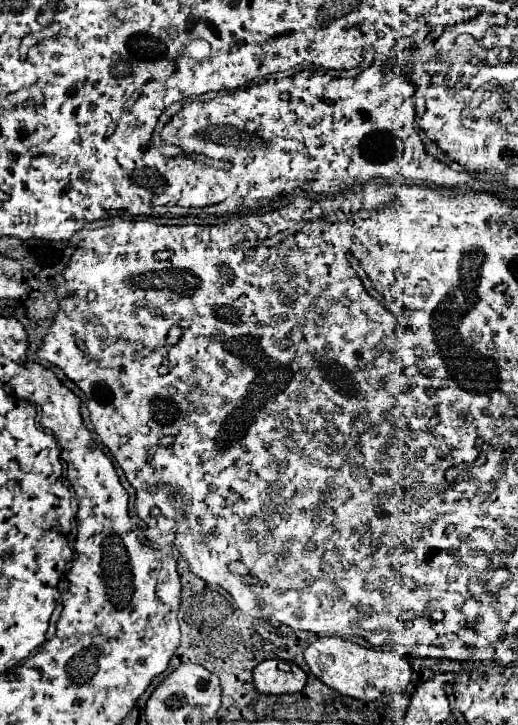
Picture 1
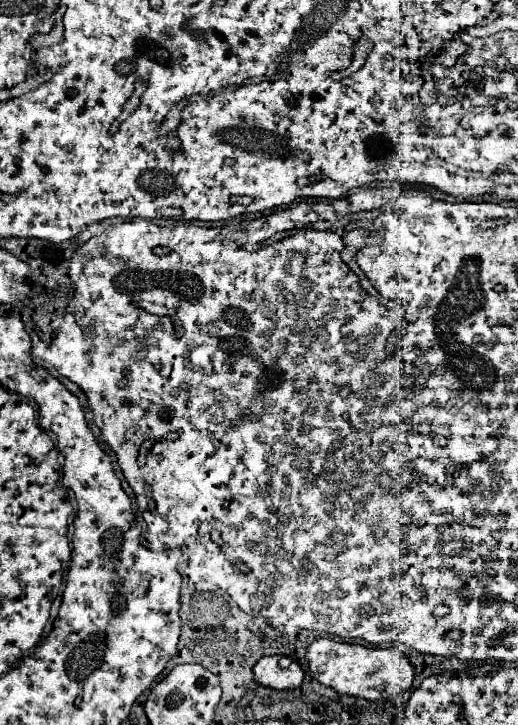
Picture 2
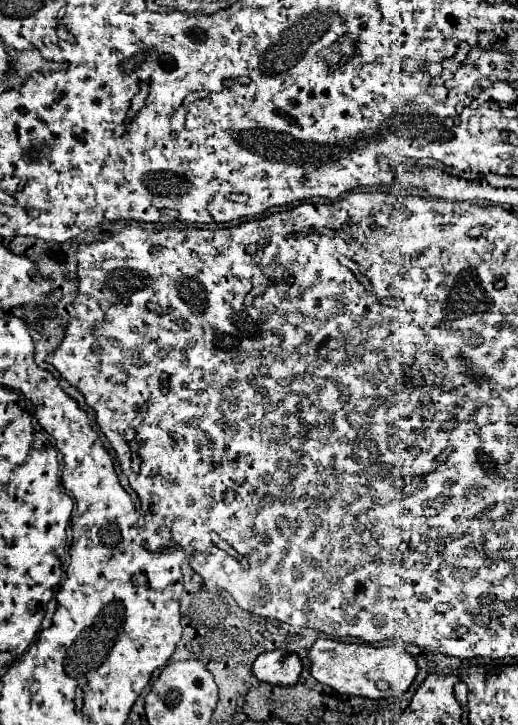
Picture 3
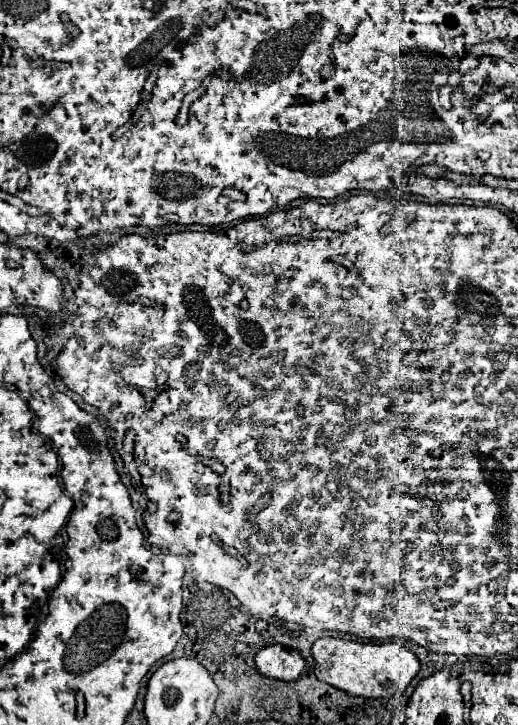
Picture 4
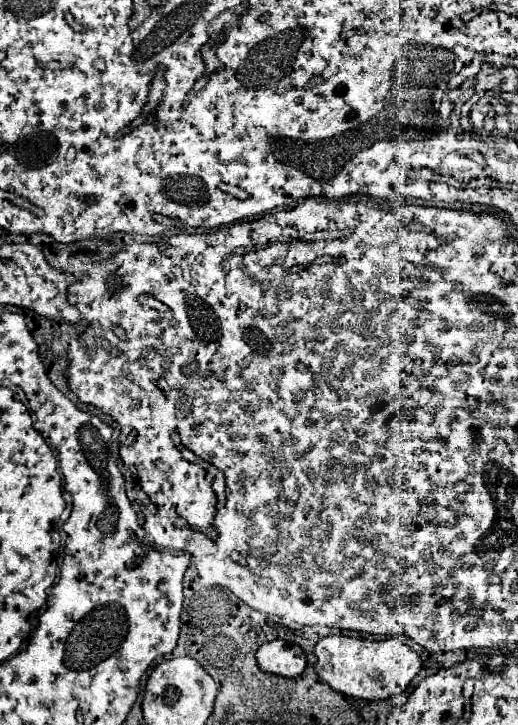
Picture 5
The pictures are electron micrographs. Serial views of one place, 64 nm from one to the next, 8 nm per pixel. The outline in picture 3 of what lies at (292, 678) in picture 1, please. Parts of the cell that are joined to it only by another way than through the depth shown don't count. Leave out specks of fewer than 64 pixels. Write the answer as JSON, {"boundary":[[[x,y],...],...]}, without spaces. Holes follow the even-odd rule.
{"boundary":[[[284,650],[262,652],[254,660],[254,676],[268,684],[292,686],[298,682],[302,672],[302,662],[298,654],[288,654]]]}

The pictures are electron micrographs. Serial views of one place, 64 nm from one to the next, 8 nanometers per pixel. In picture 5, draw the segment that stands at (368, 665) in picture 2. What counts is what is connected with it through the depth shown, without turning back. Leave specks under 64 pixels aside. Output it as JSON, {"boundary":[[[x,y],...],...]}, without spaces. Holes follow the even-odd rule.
{"boundary":[[[326,636],[314,646],[318,658],[318,676],[336,692],[362,698],[362,700],[384,700],[396,696],[408,688],[412,678],[422,670],[420,656],[400,642],[398,638],[352,638],[352,636]]]}

